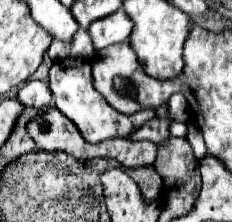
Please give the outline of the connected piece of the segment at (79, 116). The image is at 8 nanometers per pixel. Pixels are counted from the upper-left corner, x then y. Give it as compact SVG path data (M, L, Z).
M65 58L57 60L49 70L49 86L53 92L53 104L79 128L81 136L87 142L105 142L109 138L129 138L137 128L141 128L147 120L155 118L151 108L145 108L135 114L121 114L109 106L109 102L95 90L91 76L91 62L81 58Z

